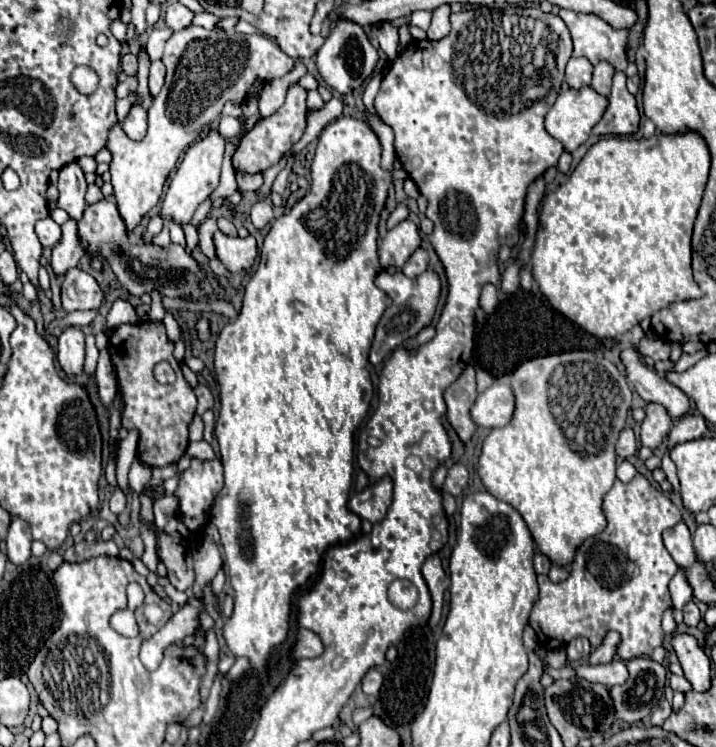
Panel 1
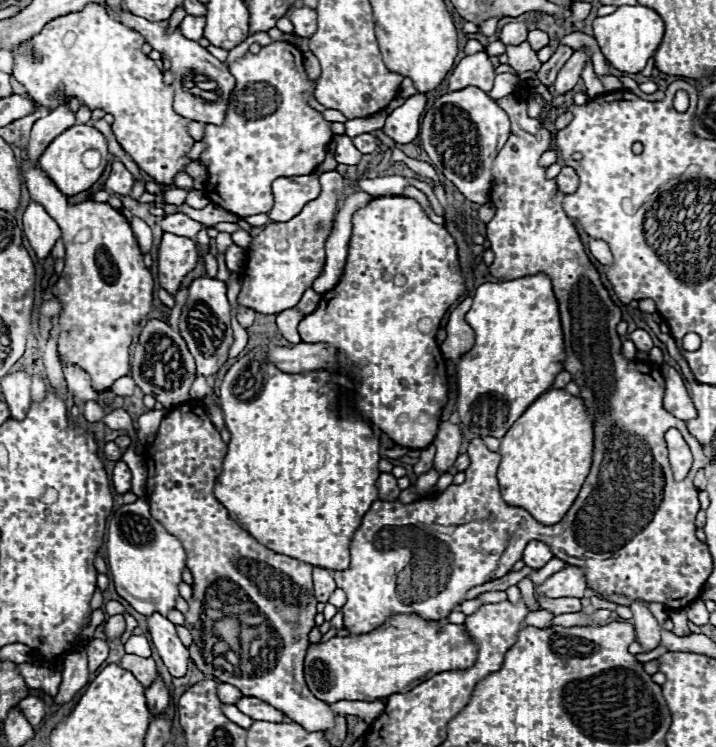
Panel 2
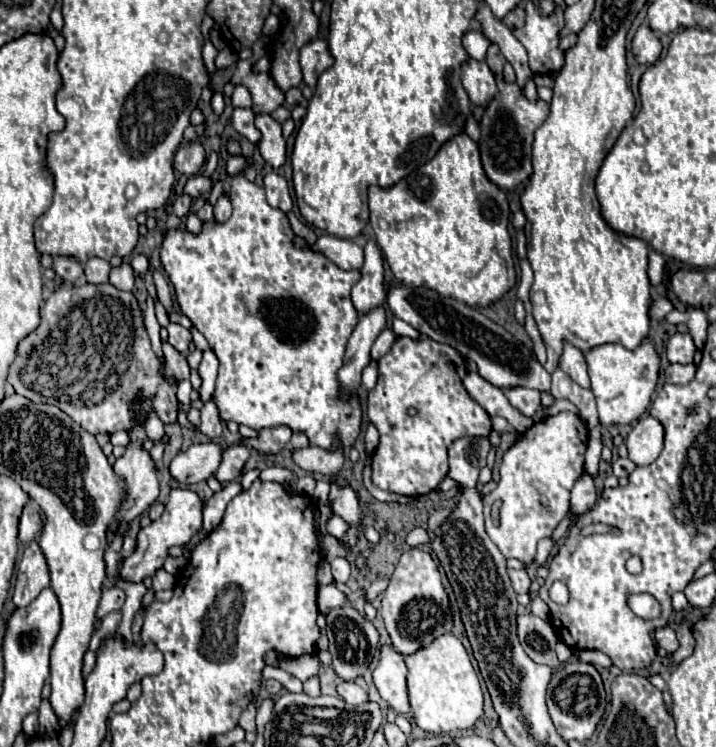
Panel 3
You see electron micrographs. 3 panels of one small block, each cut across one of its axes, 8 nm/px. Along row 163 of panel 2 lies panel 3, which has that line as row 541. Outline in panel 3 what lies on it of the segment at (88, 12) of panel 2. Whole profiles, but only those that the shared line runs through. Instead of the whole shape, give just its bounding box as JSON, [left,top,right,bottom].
[122,488,202,582]

